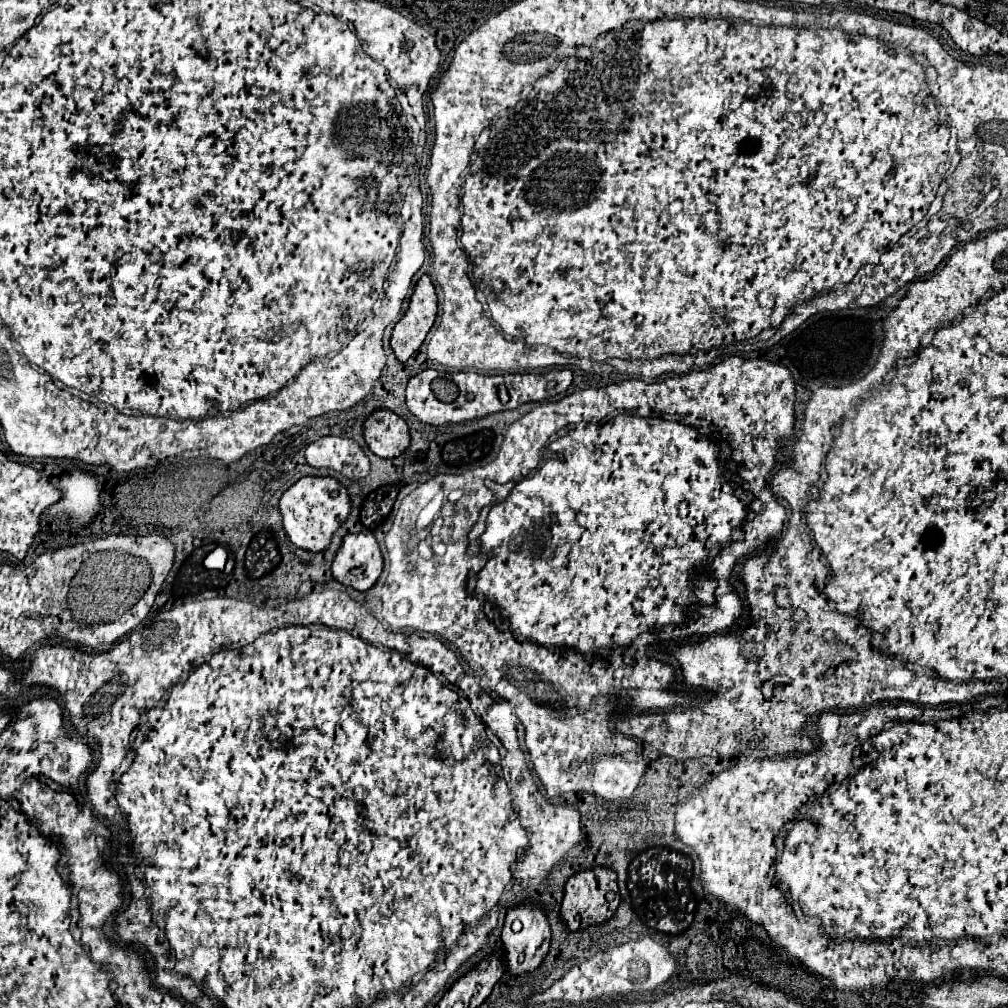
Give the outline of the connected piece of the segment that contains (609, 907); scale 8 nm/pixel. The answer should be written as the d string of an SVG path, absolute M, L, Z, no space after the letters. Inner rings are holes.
M591 868L567 880L565 898L561 904L561 922L567 926L569 932L579 932L613 918L613 914L617 912L621 904L615 880L617 880L617 874L611 868Z

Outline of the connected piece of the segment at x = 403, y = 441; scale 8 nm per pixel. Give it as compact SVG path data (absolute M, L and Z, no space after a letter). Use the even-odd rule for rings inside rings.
M379 408L363 424L369 450L381 458L395 458L409 446L409 428L395 412Z

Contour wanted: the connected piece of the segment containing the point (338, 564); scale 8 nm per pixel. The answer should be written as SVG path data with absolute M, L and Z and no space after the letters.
M347 534L331 564L333 576L355 590L369 590L381 570L383 558L373 534Z

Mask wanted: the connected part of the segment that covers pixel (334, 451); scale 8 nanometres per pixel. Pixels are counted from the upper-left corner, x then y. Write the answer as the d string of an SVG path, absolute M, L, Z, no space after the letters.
M321 436L305 450L307 464L315 468L333 468L349 480L361 480L369 474L369 458L357 442L341 436Z

